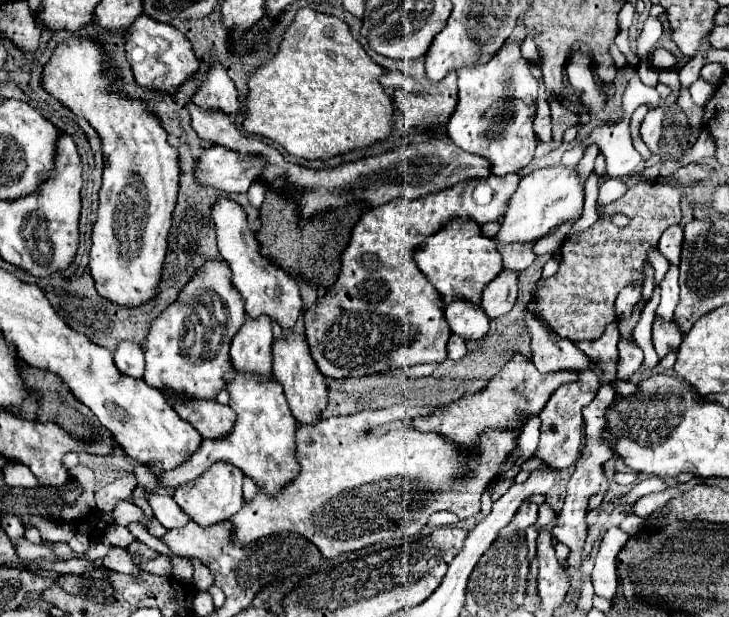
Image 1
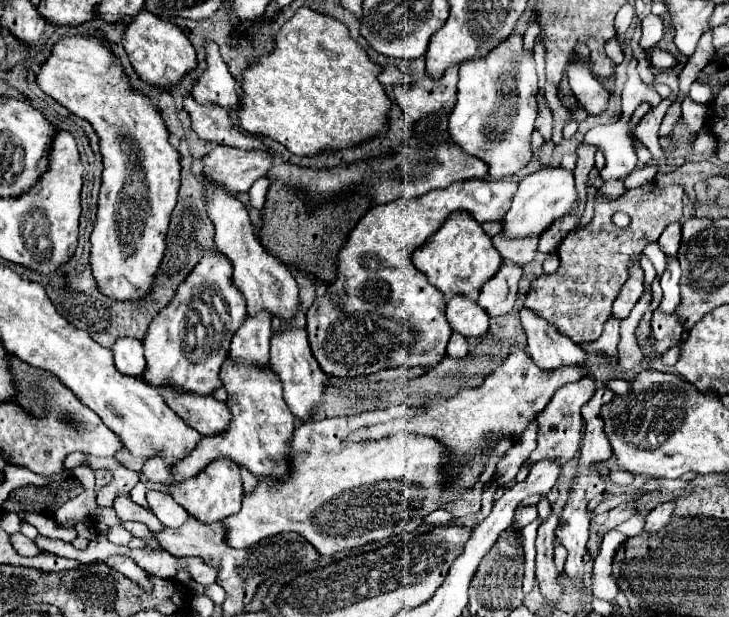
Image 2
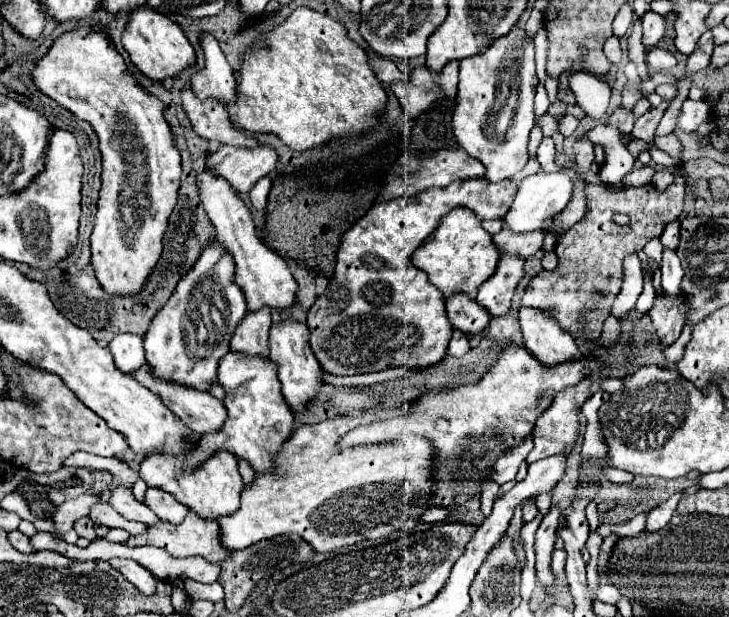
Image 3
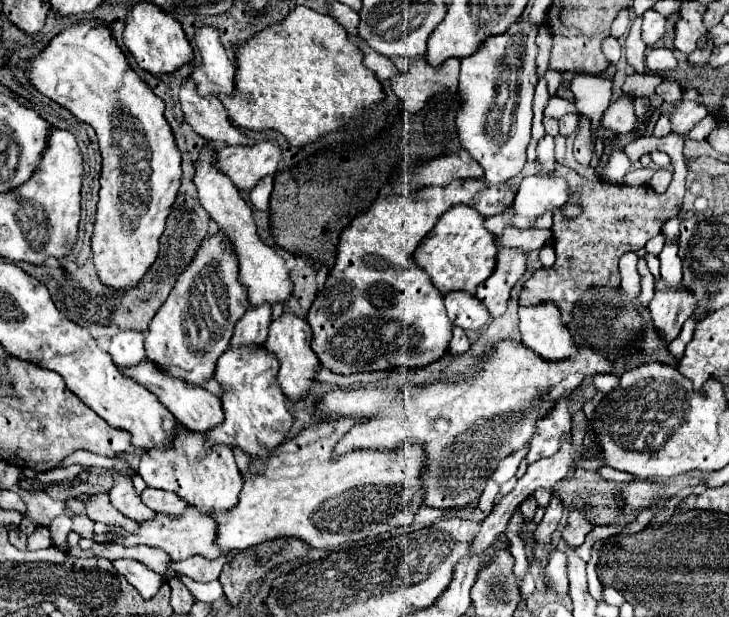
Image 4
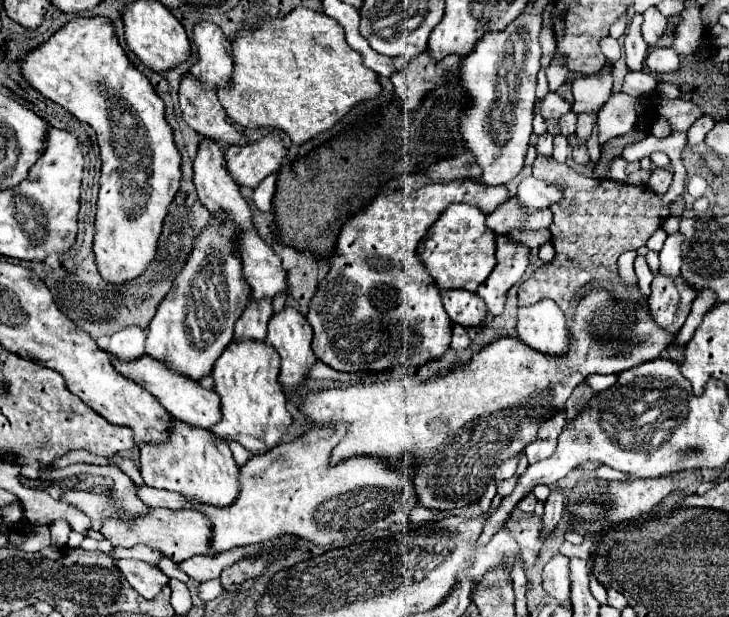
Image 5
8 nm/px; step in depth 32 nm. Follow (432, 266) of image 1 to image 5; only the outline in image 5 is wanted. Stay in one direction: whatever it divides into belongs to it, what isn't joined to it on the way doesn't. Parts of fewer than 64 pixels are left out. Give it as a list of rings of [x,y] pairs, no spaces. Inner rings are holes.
[[[454,204],[444,210],[438,222],[428,230],[424,248],[418,250],[422,264],[428,268],[440,290],[464,288],[476,292],[476,288],[490,276],[496,266],[496,234],[486,226],[486,214],[474,206]]]

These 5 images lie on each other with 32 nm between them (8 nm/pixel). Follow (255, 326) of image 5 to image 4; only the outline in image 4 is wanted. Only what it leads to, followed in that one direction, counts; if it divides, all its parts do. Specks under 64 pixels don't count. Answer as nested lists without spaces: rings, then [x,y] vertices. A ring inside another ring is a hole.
[[[208,230],[198,246],[198,254],[194,254],[194,262],[178,276],[178,282],[146,332],[146,358],[170,376],[196,386],[212,378],[216,360],[230,348],[230,338],[232,346],[264,346],[268,336],[272,306],[266,302],[262,306],[250,306],[250,302],[246,302],[246,288],[238,282],[238,260],[230,258],[234,258],[230,244],[218,230]]]

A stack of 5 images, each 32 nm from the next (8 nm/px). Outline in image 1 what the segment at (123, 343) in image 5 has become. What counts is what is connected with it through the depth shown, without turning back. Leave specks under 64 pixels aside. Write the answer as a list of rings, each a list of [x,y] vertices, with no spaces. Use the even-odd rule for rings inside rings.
[[[120,342],[114,350],[116,368],[132,378],[142,378],[144,374],[144,352],[136,342]]]

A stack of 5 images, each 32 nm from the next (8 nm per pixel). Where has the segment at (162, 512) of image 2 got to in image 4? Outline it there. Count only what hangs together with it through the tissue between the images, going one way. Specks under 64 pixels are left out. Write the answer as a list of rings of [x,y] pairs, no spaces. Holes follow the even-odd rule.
[[[146,488],[140,494],[140,498],[148,508],[152,508],[156,512],[166,512],[170,516],[182,514],[182,510],[186,510],[186,502],[182,502],[176,494],[170,494],[170,492],[158,490],[158,488]]]

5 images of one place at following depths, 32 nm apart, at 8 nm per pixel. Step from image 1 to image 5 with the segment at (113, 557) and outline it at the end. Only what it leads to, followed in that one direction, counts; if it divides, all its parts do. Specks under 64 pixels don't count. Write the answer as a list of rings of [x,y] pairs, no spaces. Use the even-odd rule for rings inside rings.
[[[116,560],[116,564],[124,572],[128,584],[144,598],[154,598],[160,594],[162,586],[170,580],[160,568],[142,560]]]

